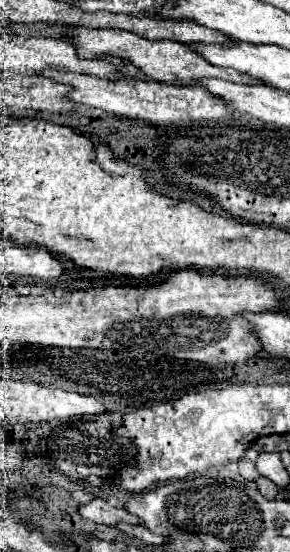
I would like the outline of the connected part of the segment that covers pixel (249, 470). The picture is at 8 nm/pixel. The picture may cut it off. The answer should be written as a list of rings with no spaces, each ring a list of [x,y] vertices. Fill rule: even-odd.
[[[248,459],[238,461],[238,473],[240,473],[244,479],[248,479],[248,481],[256,481],[256,479],[262,477],[260,471],[256,469],[256,465],[254,465],[252,461],[248,461]]]

